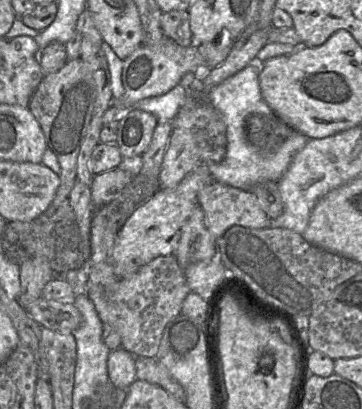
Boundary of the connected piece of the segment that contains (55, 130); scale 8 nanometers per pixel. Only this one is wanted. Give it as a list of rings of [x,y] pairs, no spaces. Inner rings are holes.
[[[79,57],[68,60],[57,72],[45,75],[34,92],[29,110],[38,121],[49,149],[56,155],[61,167],[60,186],[49,208],[44,212],[52,215],[69,199],[77,181],[77,160],[81,145],[91,123],[97,87],[91,71]]]

